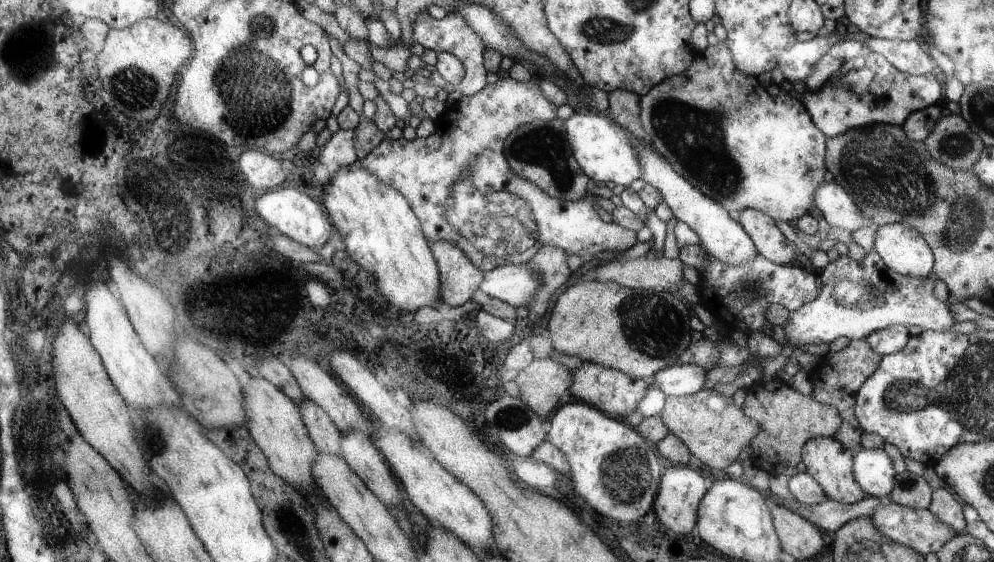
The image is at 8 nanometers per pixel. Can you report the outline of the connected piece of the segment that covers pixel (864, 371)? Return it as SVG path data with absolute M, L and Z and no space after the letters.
M858 339L850 341L845 348L836 353L830 352L820 364L809 371L809 377L813 384L812 397L818 402L833 406L844 419L844 424L833 437L845 443L854 455L863 449L860 444L863 430L856 415L857 393L860 392L861 386L869 380L870 376L880 368L882 357L866 342L866 339Z

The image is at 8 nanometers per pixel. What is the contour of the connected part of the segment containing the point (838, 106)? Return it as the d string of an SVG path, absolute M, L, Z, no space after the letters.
M869 52L867 55L844 61L839 72L855 76L850 86L832 86L824 83L816 93L808 90L801 103L812 116L813 122L826 138L834 138L852 130L874 125L902 125L906 118L918 110L929 109L936 105L942 96L942 84L936 80L936 73L910 75L899 72L880 54Z

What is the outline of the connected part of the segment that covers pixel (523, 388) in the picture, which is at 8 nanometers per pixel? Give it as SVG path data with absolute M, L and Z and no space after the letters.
M544 358L535 359L530 366L522 369L514 379L518 388L518 397L532 412L547 419L560 406L566 390L572 390L573 375L568 368Z

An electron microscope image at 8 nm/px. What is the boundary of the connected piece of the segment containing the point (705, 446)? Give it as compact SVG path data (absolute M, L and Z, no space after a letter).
M712 386L702 389L692 396L667 396L664 408L660 414L669 432L677 436L685 445L688 445L690 452L698 460L701 460L706 466L710 466L710 468L722 471L722 473L726 472L728 466L738 460L738 452L742 452L742 448L748 446L750 440L753 440L761 432L759 422L756 422L756 430L754 430L754 420L744 410L740 410L738 406L732 404L732 397L716 392L716 389Z

